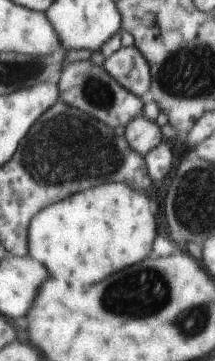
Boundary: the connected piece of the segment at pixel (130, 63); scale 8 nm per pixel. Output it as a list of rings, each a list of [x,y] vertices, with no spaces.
[[[132,45],[119,48],[101,66],[124,90],[137,97],[147,97],[150,91],[150,66]]]

